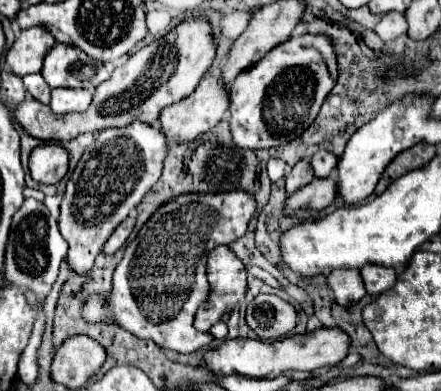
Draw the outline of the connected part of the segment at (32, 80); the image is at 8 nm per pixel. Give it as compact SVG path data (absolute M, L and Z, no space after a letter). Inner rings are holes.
M42 74L24 76L24 86L34 100L40 100L42 104L50 104L50 86L44 82Z

